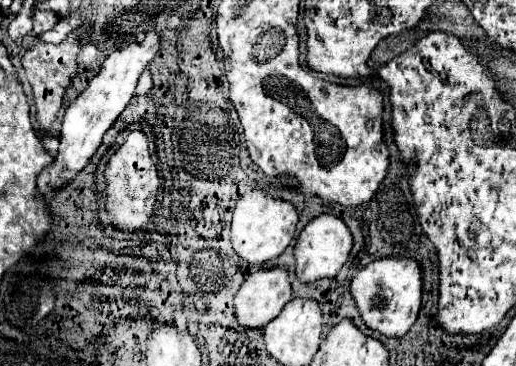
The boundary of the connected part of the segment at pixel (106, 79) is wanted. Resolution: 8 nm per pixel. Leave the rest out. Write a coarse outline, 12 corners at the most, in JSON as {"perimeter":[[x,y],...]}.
{"perimeter":[[155,27],[115,49],[69,103],[39,193],[67,185],[159,55]]}

